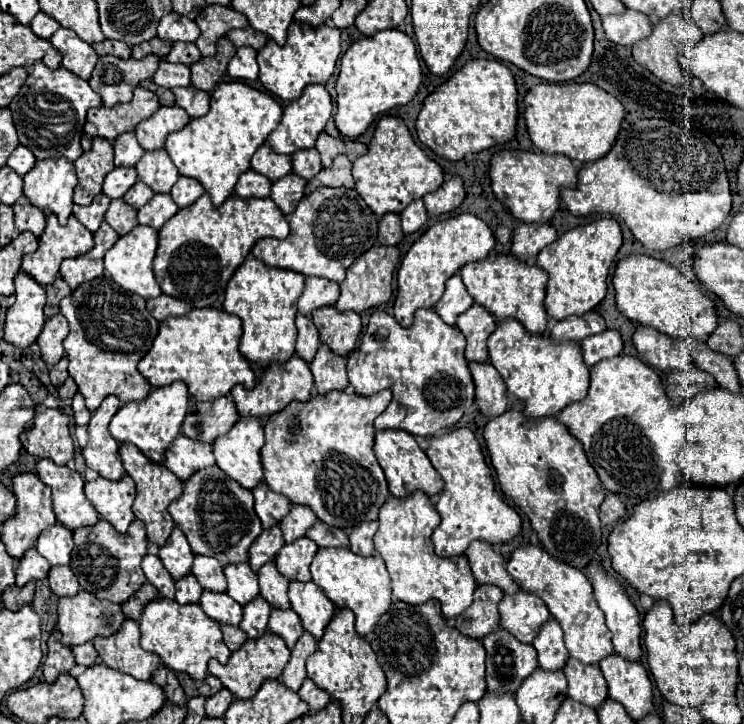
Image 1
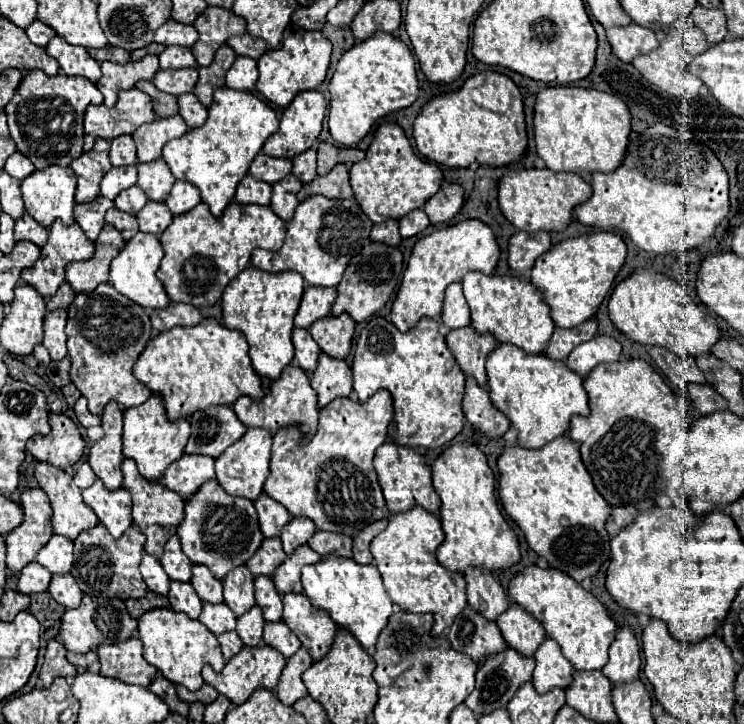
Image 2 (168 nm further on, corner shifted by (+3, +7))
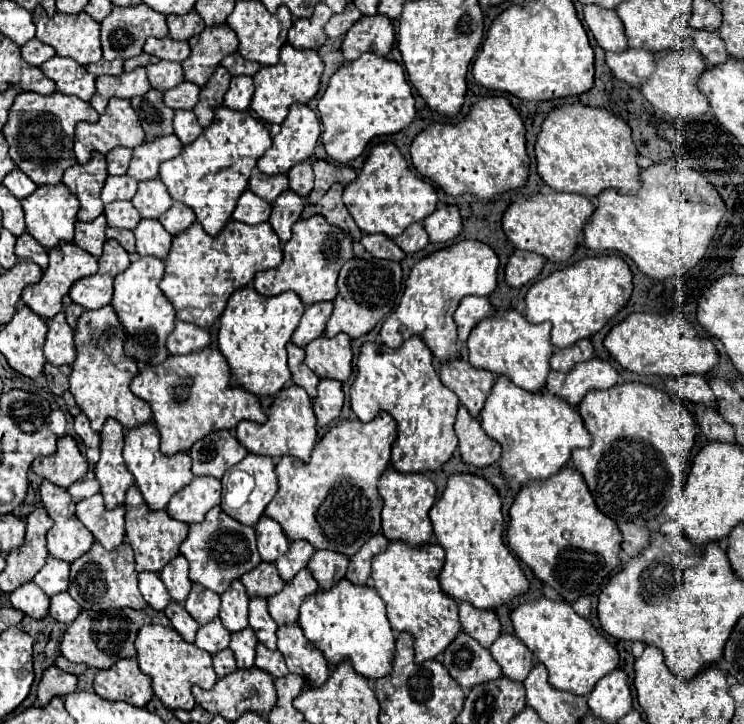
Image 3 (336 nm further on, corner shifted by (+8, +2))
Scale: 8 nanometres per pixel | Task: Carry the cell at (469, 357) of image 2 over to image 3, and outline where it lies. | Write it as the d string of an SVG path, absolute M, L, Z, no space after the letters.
M463 356L443 362L439 366L439 378L475 416L479 416L485 398L489 396L489 390L495 382L495 376L489 370L475 370L475 366L471 366L469 360Z

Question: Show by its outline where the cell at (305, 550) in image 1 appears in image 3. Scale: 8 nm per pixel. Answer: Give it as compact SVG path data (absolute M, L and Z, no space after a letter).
M309 568L299 570L289 582L285 582L281 592L267 598L269 614L273 616L277 624L295 622L301 598L305 598L305 594L313 594L313 590L317 590L317 586L315 586L315 578L311 576Z

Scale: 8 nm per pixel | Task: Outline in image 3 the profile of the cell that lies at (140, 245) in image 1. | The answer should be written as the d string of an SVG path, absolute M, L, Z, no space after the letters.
M131 254L131 264L125 272L115 276L113 288L113 308L117 310L117 316L121 318L125 330L127 330L127 354L135 356L139 364L157 364L163 362L165 356L169 356L165 348L165 338L169 336L169 330L173 330L175 314L173 306L169 306L169 300L165 294L161 294L161 288L157 282L163 278L163 262L153 256L139 256Z

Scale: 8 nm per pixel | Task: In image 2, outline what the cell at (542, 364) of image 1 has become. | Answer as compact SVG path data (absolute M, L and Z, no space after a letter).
M502 343L488 355L486 375L492 405L496 405L518 431L518 447L542 449L556 437L566 435L574 415L590 415L582 379L572 373L564 361L554 361L546 355L528 355L510 343Z

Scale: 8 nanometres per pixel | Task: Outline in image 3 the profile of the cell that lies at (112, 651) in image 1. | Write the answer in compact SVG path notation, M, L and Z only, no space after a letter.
M121 658L111 668L99 670L93 688L101 698L125 700L137 706L145 706L153 698L149 676L141 672L135 658Z

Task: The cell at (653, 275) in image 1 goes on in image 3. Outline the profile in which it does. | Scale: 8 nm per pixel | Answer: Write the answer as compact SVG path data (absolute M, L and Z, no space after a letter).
M633 312L609 330L603 344L623 368L639 374L707 374L719 360L713 338L697 336L693 326L685 320L677 320L673 316L663 314Z

